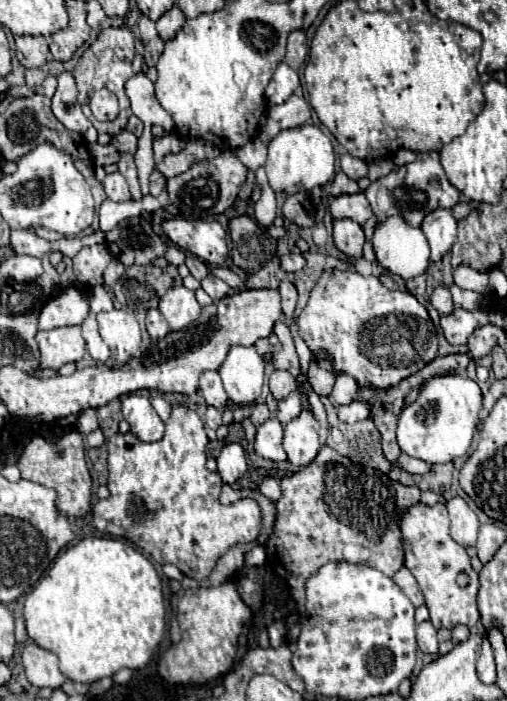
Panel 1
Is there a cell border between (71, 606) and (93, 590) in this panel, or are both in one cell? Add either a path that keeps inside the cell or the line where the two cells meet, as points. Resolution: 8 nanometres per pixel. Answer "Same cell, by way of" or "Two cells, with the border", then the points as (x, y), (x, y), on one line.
Same cell, by way of (81, 602)

